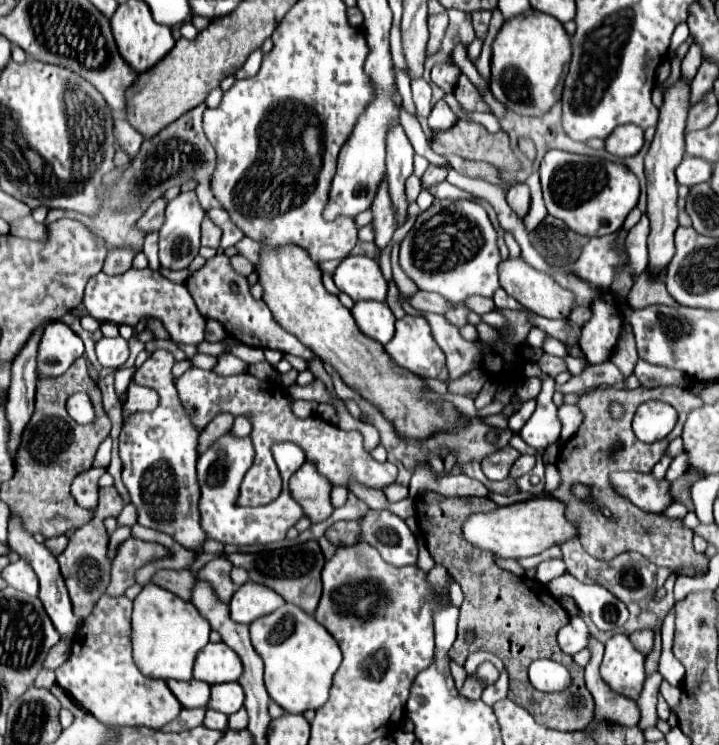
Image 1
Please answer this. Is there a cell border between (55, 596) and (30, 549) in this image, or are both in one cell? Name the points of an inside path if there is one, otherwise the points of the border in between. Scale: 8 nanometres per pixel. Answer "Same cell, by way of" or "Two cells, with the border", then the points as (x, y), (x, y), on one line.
Same cell, by way of (33, 556)

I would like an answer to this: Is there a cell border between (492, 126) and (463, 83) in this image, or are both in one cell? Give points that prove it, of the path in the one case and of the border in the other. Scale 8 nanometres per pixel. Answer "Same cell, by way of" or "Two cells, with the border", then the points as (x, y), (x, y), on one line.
Two cells, with the border (462, 109), (468, 111), (469, 113), (475, 111), (487, 113), (490, 111)

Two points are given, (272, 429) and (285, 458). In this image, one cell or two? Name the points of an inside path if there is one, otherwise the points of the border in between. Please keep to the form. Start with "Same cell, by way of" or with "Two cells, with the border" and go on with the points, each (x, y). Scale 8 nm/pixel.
Two cells, with the border (258, 506), (269, 504), (272, 500), (275, 500), (283, 488), (283, 480), (272, 452), (273, 445), (293, 442), (304, 451), (306, 455), (305, 461)

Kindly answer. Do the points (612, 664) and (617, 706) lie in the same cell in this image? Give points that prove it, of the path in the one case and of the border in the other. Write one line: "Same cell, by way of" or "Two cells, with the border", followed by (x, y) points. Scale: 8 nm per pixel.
Two cells, with the border (605, 644), (604, 659), (599, 669), (600, 676), (612, 689), (612, 692), (637, 701)

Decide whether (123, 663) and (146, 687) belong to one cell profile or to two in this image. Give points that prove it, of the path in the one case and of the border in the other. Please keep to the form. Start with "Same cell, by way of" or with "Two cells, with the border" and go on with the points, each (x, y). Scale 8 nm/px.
Same cell, by way of (137, 675)

